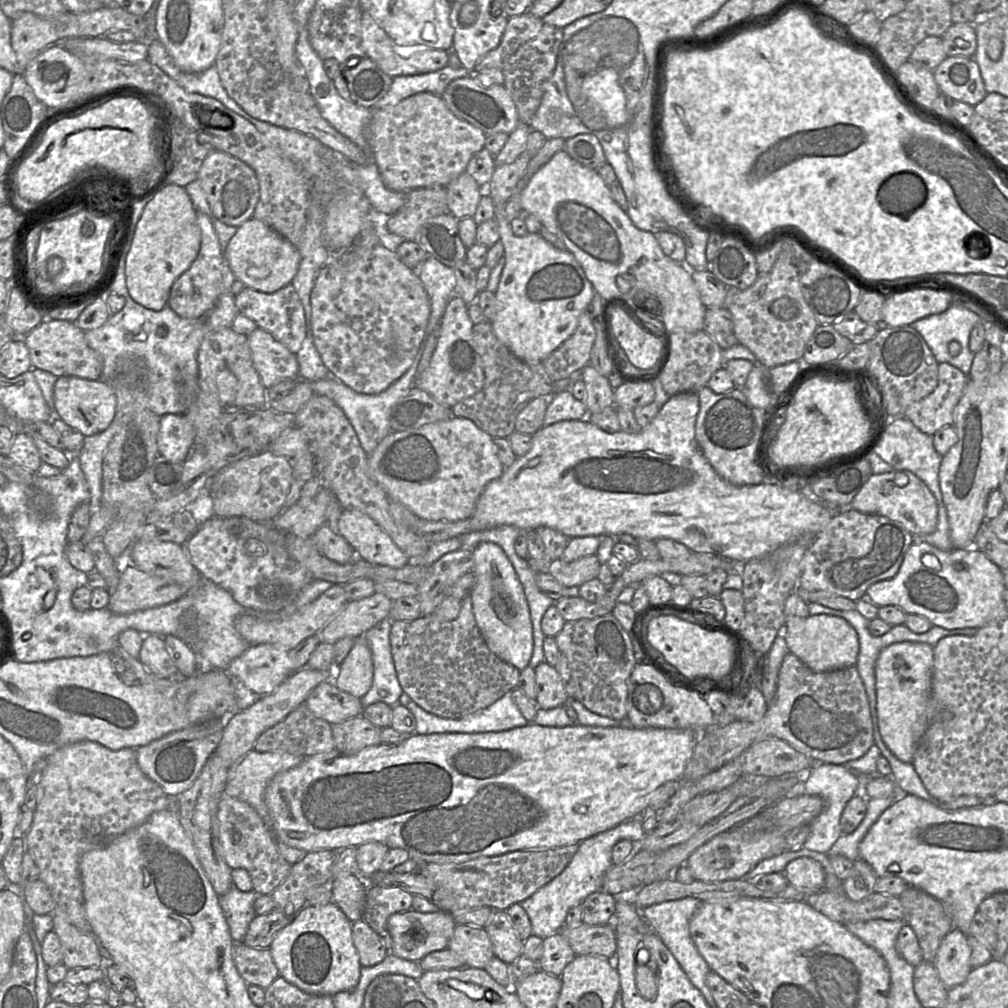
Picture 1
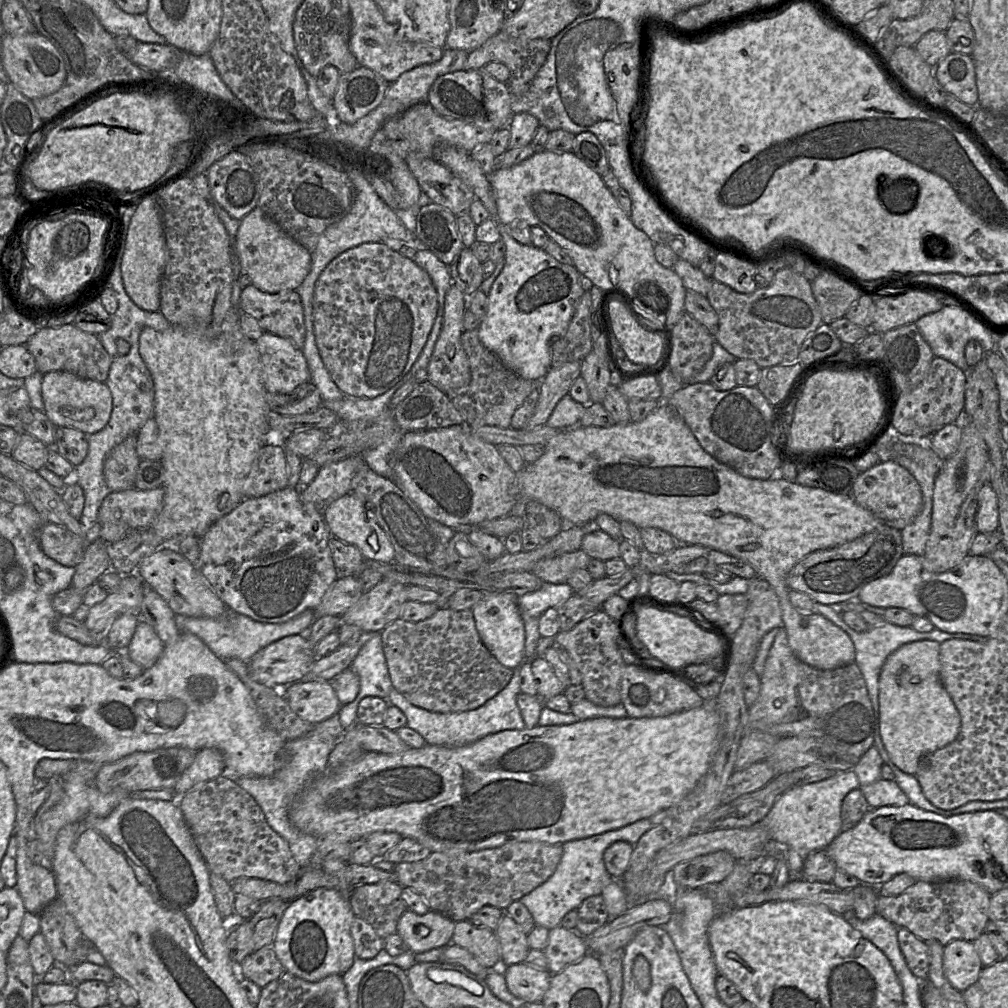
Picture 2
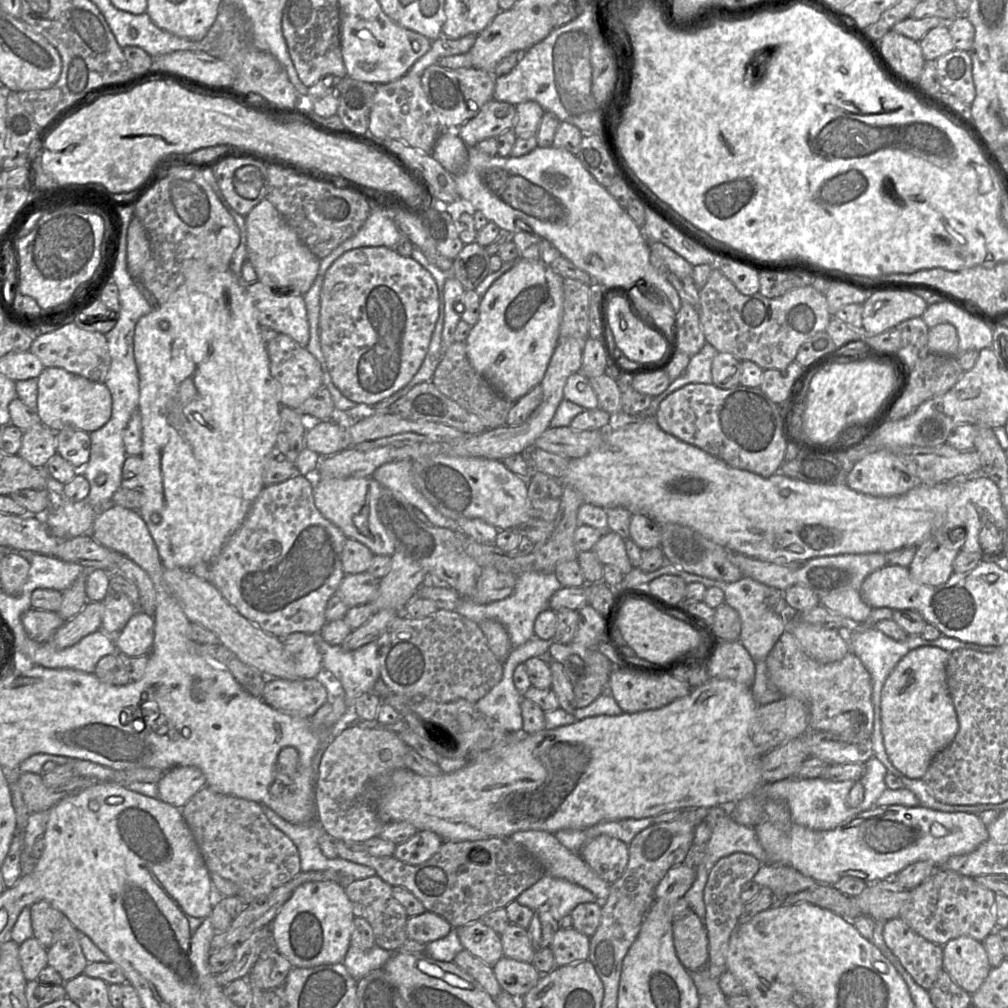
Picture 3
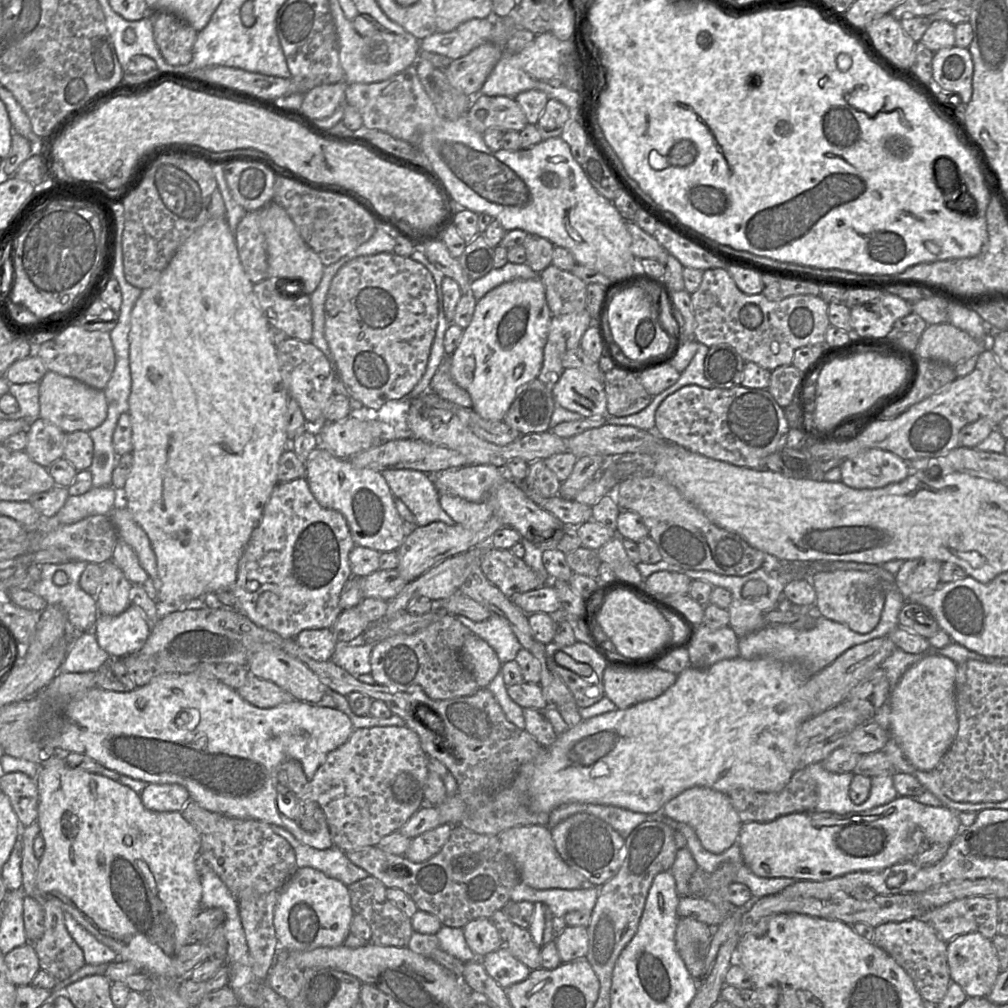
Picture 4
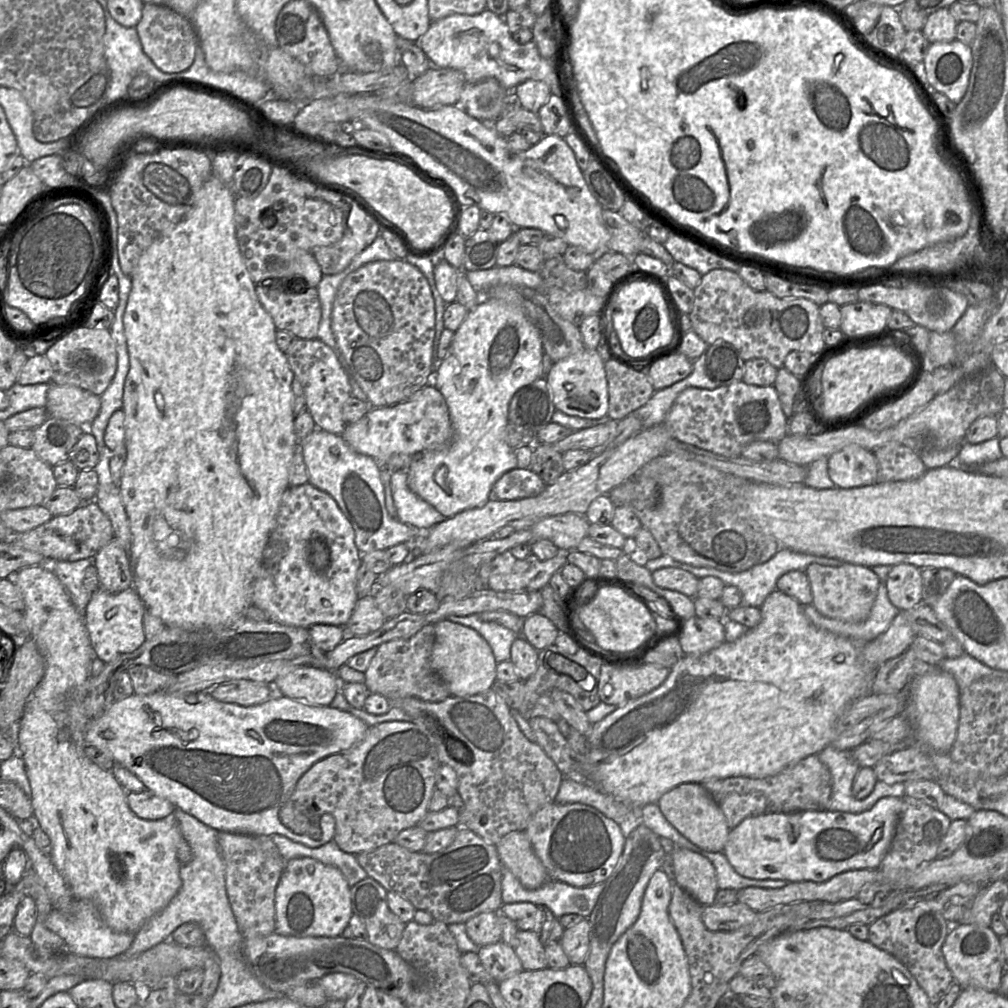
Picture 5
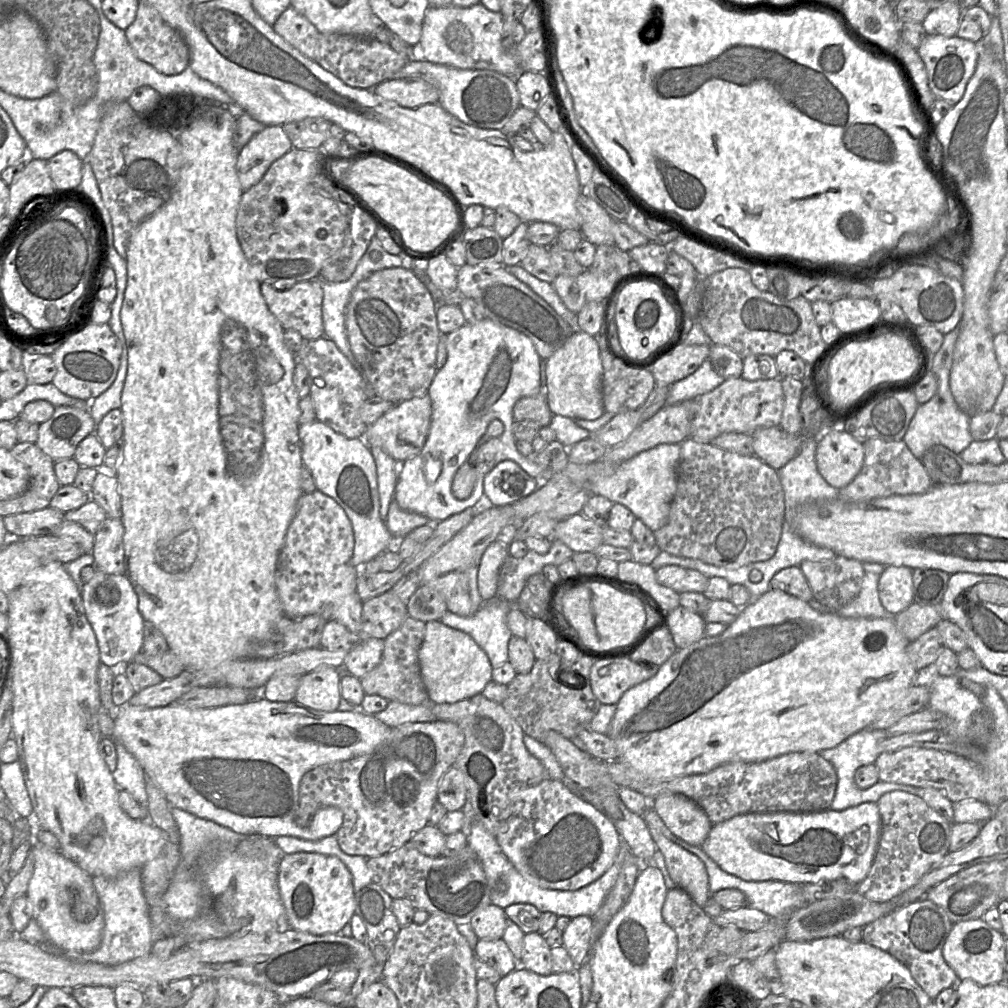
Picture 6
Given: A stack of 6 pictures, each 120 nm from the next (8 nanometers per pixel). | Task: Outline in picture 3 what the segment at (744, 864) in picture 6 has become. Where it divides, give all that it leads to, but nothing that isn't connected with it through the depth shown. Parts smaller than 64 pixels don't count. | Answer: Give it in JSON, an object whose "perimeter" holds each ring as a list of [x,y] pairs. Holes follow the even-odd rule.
{"perimeter":[[[902,805],[874,807],[846,819],[838,827],[828,831],[816,831],[793,823],[789,832],[783,832],[770,821],[757,825],[754,830],[769,863],[792,867],[813,878],[818,884],[831,886],[845,876],[860,878],[867,884],[891,879],[905,867],[918,861],[929,861],[939,868],[952,856],[973,852],[988,838],[987,825],[975,814]]]}

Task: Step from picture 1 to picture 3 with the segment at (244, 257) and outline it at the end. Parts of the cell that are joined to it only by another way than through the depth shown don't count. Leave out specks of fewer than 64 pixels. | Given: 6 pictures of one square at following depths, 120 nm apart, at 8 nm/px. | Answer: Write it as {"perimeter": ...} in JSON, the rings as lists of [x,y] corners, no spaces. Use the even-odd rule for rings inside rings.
{"perimeter":[[[266,198],[245,216],[245,222],[247,260],[255,269],[258,281],[276,294],[303,296],[317,277],[321,259],[310,251]]]}

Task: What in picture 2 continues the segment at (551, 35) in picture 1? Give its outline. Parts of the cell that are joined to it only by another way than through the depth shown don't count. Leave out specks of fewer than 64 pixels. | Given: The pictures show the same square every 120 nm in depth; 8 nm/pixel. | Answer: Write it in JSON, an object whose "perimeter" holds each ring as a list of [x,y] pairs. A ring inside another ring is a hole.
{"perimeter":[[[499,31],[496,35],[486,40],[481,46],[468,53],[463,70],[482,69],[490,62],[501,62],[510,70],[510,78],[506,82],[510,93],[512,96],[522,96],[529,90],[532,80],[545,63],[550,48],[551,39],[513,37],[505,32]]]}

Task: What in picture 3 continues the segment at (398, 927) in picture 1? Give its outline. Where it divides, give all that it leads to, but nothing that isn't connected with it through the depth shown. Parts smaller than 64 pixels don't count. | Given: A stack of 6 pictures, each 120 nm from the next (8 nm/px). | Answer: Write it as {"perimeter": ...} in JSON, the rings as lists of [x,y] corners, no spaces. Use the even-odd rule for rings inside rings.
{"perimeter":[[[425,911],[424,913],[408,917],[406,931],[408,939],[428,944],[449,934],[452,926],[443,917]]]}

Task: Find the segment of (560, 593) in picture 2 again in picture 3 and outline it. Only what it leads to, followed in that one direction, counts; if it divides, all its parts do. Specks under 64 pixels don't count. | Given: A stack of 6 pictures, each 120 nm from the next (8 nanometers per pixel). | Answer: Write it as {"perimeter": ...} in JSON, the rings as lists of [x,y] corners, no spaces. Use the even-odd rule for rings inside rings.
{"perimeter":[[[525,572],[517,577],[515,589],[507,598],[489,604],[477,604],[472,599],[462,598],[455,611],[477,624],[488,619],[498,621],[506,629],[512,648],[516,648],[534,636],[538,614],[549,609],[552,595],[562,587],[554,573]]]}

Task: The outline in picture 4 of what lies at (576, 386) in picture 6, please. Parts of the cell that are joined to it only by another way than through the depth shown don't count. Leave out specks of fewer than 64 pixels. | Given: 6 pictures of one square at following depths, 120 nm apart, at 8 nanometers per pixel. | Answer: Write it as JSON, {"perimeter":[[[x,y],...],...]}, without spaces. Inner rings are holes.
{"perimeter":[[[565,368],[552,390],[557,405],[585,418],[606,414],[604,383],[576,368]]]}

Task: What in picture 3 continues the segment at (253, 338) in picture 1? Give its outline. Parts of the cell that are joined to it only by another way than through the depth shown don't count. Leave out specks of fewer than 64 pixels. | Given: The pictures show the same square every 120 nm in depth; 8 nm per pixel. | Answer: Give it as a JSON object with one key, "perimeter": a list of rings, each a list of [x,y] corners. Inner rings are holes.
{"perimeter":[[[278,334],[266,343],[270,360],[270,373],[279,385],[279,401],[281,406],[299,409],[299,407],[323,386],[323,371],[320,362],[291,337]]]}

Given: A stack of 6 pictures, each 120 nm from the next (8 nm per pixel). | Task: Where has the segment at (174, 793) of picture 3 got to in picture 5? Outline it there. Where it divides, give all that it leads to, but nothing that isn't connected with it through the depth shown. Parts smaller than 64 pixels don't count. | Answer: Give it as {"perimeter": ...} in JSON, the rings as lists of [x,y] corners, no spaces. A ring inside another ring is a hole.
{"perimeter":[[[147,788],[139,793],[127,792],[126,799],[132,812],[145,820],[156,820],[172,816],[176,809],[171,802],[157,796]]]}

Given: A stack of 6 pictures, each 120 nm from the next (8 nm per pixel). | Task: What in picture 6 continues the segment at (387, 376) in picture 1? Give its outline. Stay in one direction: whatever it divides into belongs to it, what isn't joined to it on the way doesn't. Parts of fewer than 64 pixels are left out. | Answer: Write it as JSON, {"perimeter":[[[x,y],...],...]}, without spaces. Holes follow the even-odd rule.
{"perimeter":[[[405,267],[385,268],[373,272],[371,275],[369,275],[368,277],[366,277],[365,279],[358,283],[356,288],[353,290],[349,303],[346,307],[345,328],[351,351],[355,359],[359,363],[359,369],[362,375],[364,376],[367,384],[372,388],[374,395],[392,403],[393,405],[397,405],[401,402],[410,400],[414,397],[427,393],[433,381],[433,378],[438,370],[436,368],[436,354],[441,333],[438,329],[436,319],[437,307],[438,307],[437,302],[431,295],[425,283],[412,270],[412,268]]]}

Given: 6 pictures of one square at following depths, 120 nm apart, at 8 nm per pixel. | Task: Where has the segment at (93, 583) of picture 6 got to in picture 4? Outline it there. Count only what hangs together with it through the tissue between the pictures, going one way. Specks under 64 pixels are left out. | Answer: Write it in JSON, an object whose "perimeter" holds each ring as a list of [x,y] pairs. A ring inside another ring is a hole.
{"perimeter":[[[131,603],[118,615],[99,614],[93,632],[104,651],[111,657],[123,658],[140,651],[151,626],[152,621],[146,619],[142,608]]]}

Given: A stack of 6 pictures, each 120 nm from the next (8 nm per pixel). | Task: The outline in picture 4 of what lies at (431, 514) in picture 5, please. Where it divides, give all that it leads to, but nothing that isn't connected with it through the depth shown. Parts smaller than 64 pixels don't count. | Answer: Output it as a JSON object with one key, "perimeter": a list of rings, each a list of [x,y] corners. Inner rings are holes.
{"perimeter":[[[393,469],[380,472],[392,494],[400,499],[415,517],[415,526],[432,522],[455,525],[454,520],[442,509],[430,475],[410,469]]]}

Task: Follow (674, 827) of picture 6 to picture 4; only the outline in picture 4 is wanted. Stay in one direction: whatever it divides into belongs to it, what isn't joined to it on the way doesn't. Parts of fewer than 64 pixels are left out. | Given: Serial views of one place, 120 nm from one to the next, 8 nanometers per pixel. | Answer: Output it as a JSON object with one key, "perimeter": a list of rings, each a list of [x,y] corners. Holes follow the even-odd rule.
{"perimeter":[[[692,787],[668,801],[661,811],[665,816],[687,824],[696,833],[705,850],[721,854],[738,841],[742,822],[727,794],[707,787]]]}

